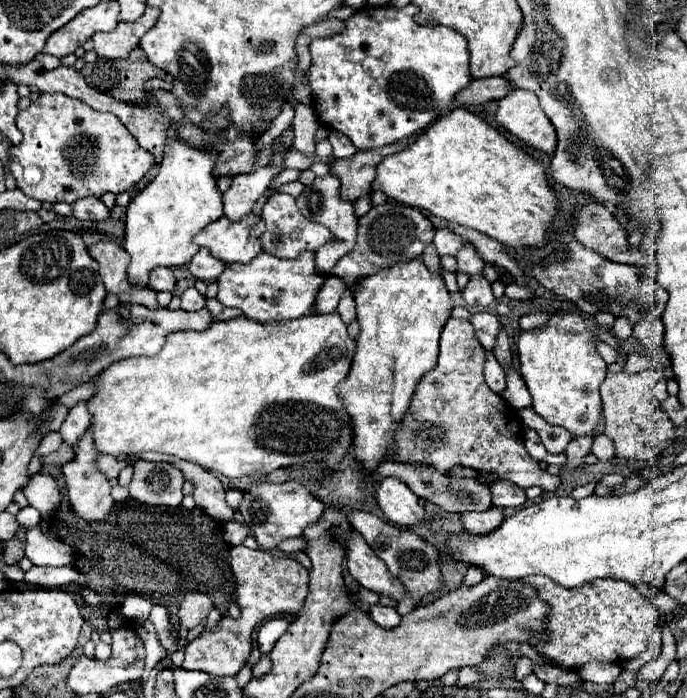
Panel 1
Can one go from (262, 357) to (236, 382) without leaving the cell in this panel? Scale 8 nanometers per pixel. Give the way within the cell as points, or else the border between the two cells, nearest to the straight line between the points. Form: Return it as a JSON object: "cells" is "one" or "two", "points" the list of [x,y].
{"cells":"one","points":[[249,373]]}

